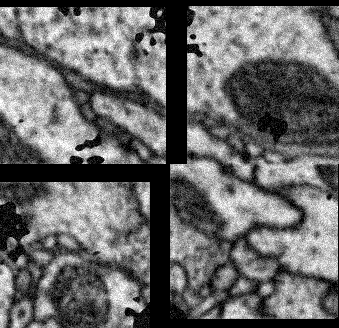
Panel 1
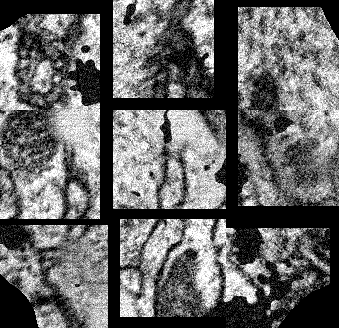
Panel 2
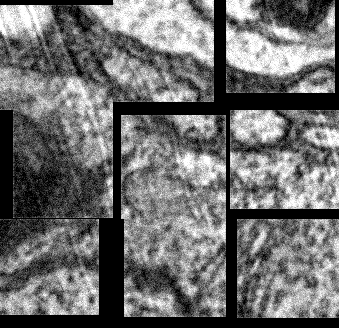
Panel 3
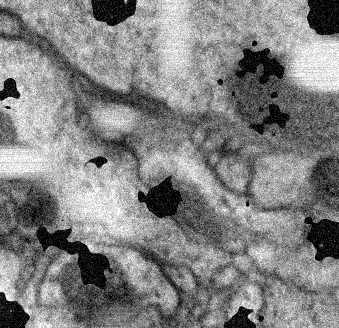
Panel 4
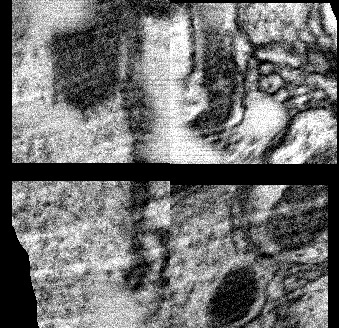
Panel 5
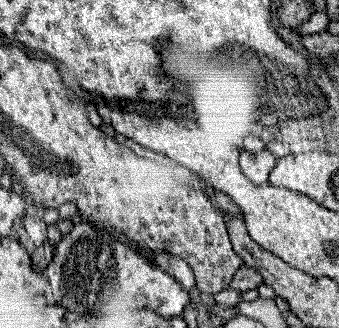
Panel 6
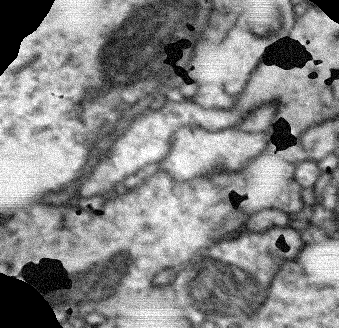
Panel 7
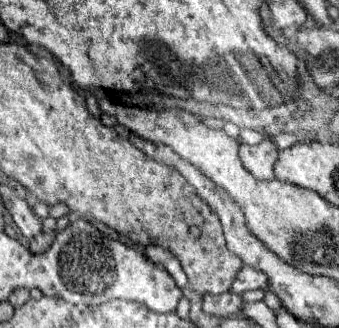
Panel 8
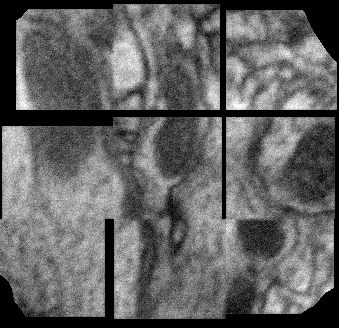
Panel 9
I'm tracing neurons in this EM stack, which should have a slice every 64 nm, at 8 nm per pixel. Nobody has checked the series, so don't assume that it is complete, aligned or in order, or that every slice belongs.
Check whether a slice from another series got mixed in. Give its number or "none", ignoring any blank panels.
3

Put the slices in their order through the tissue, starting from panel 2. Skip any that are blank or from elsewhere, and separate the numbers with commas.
2, 8, 6, 7, 1, 4, 9, 5

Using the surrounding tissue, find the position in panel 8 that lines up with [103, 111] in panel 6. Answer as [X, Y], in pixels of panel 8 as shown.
[105, 106]

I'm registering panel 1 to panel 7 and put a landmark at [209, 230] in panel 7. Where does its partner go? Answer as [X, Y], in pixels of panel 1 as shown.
[119, 254]

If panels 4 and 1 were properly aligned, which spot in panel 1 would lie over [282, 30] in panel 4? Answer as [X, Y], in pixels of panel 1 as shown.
[290, 36]

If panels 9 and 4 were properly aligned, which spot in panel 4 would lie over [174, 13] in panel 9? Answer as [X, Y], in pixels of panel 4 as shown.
[284, 258]

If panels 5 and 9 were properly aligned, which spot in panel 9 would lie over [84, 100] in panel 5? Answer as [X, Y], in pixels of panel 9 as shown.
[67, 151]

